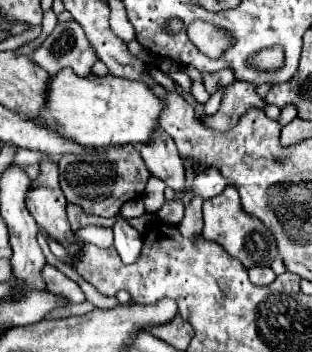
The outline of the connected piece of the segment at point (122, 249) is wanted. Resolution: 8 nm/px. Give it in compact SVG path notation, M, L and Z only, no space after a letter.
M120 213L116 215L112 231L114 231L114 247L118 249L120 259L124 263L134 263L142 249L142 235Z

